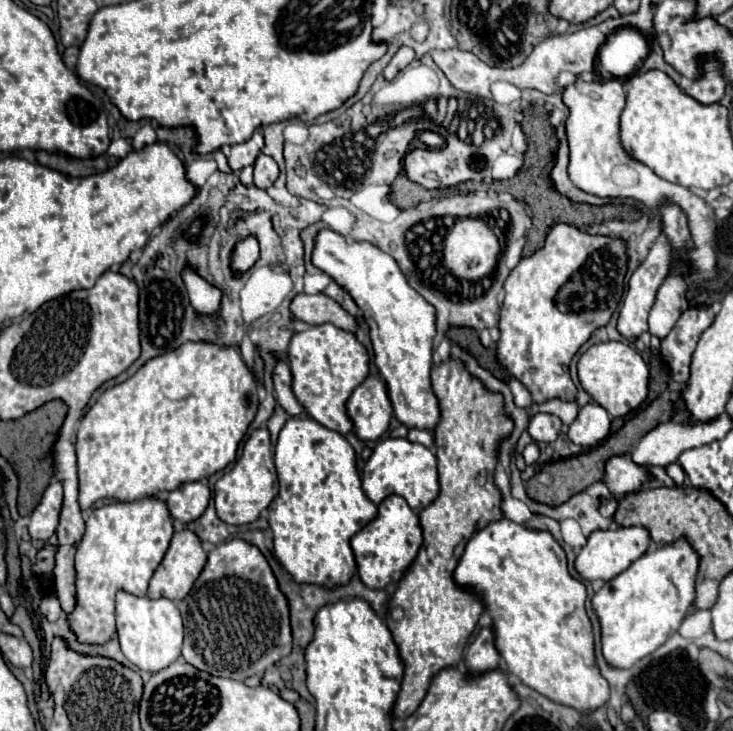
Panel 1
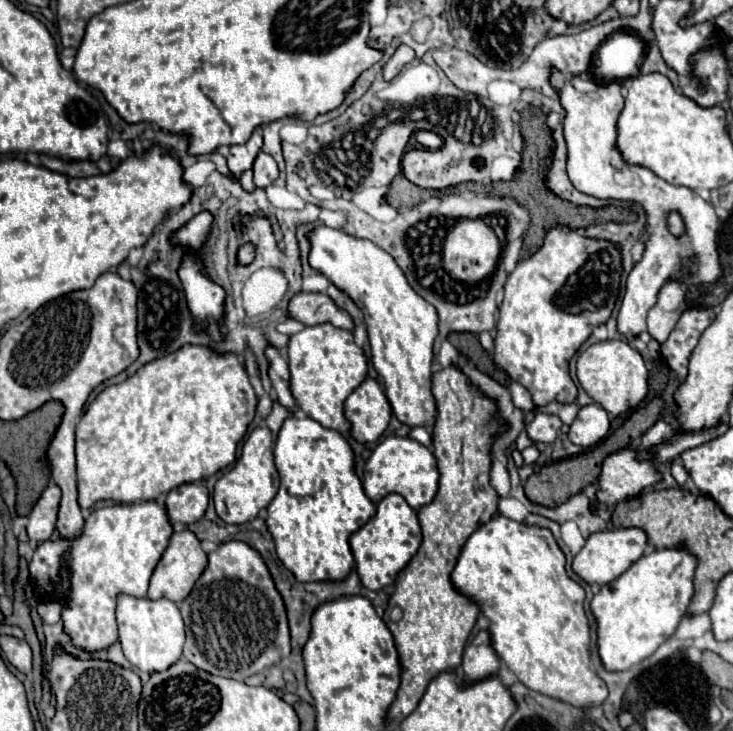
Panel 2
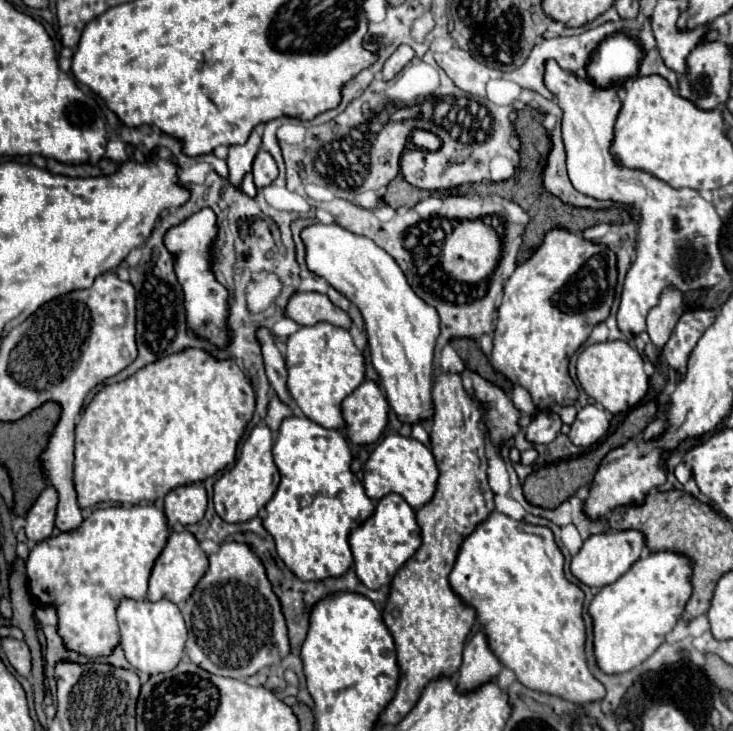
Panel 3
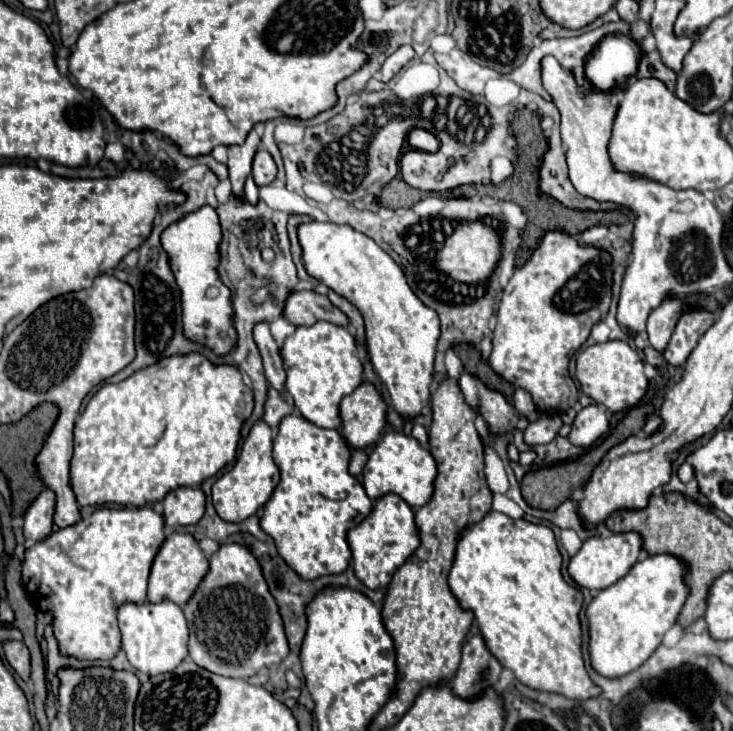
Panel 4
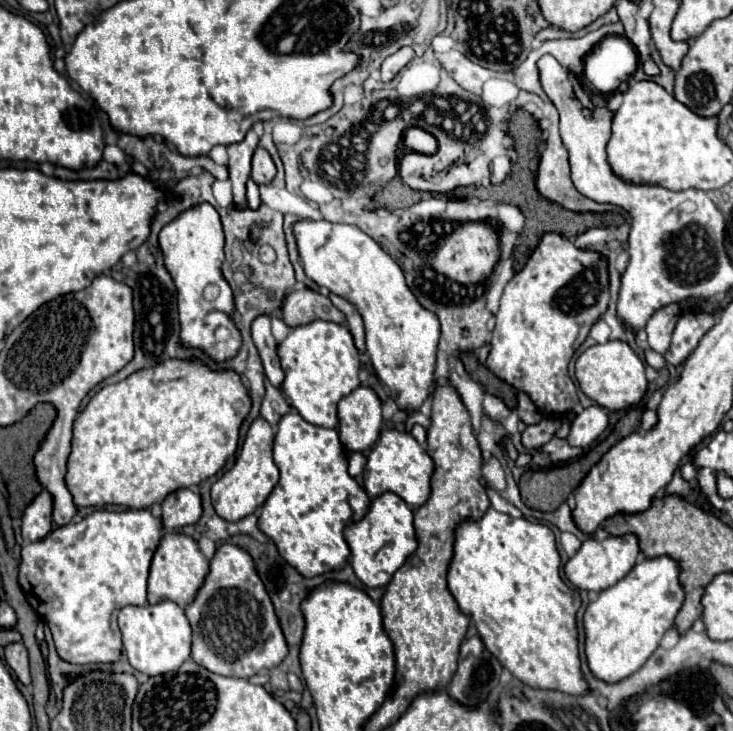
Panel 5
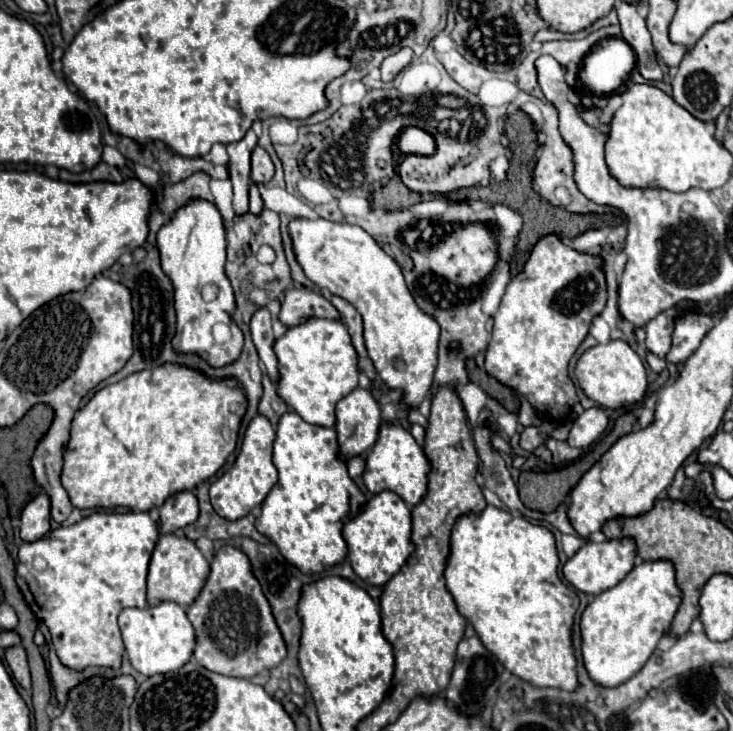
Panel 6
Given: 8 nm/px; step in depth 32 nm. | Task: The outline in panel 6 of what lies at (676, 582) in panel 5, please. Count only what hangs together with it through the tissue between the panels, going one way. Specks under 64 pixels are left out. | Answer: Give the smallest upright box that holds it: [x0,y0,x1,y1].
[580,560,682,686]

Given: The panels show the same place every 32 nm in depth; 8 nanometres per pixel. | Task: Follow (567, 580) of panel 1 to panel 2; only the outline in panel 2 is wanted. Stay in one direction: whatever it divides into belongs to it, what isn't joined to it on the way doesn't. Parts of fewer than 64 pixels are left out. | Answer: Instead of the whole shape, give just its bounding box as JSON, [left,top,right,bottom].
[452,514,608,708]

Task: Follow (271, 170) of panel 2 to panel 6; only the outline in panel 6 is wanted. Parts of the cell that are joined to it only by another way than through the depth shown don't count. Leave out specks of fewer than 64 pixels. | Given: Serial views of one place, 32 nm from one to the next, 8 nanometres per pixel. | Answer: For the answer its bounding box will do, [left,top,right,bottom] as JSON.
[252,146,274,184]

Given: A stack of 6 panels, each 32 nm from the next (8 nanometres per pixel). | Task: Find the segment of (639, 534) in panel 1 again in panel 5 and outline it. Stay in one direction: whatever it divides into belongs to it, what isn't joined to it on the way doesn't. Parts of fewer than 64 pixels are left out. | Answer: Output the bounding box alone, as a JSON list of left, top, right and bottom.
[566,534,640,590]

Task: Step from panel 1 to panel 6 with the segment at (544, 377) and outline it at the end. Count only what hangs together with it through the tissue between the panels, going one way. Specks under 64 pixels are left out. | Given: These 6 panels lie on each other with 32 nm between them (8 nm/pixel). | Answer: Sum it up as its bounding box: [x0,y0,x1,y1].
[484,234,606,422]

